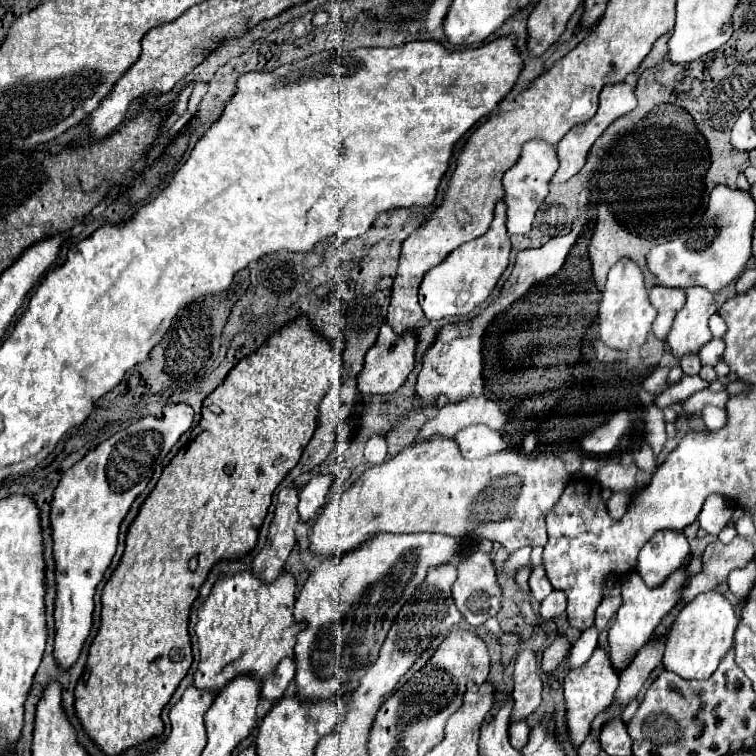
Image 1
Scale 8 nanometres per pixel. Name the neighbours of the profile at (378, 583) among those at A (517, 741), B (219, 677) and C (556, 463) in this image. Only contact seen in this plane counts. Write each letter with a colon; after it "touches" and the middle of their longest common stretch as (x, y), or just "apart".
A: apart
B: touches (299, 631)
C: touches (393, 533)

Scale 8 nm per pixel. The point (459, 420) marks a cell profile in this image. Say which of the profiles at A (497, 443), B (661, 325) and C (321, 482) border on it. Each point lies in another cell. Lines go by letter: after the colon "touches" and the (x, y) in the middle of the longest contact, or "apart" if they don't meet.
A: touches (478, 423)
B: apart
C: apart

